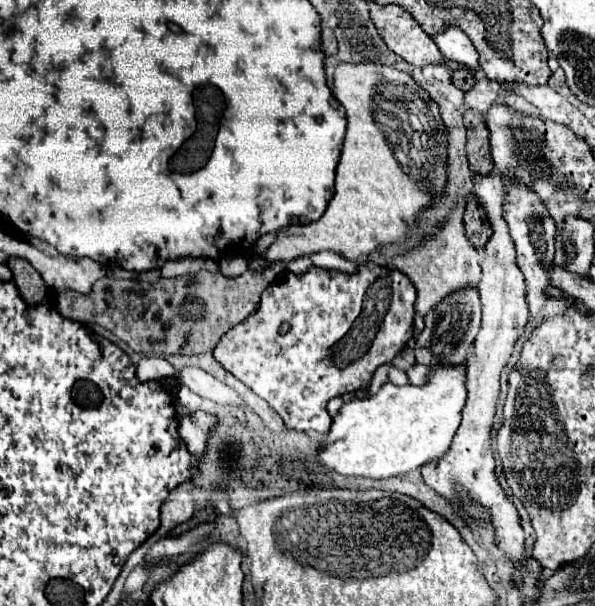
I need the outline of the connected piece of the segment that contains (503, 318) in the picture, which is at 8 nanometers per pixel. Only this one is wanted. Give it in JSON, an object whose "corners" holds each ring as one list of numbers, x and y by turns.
{"corners":[[495,173,491,175,475,175,475,189,473,195,477,197,477,201,481,203,481,207,487,211,487,219,493,227,493,235,485,245,485,255,481,261,481,281,479,281,479,293,481,293,481,305,483,305,483,321,481,321,481,331,473,343,473,355,467,359,467,403,463,407,463,421,451,441,451,447,447,451,447,455,443,455,443,459,437,459,435,463,427,463,421,467,421,475,423,481,435,489,439,495,443,495,449,501,459,501,459,495,455,493,457,485,463,485,469,493,471,499,481,503,489,513,491,513,491,523,497,529,497,545,509,555,509,557,517,557,523,553,523,529,519,525,519,513,515,509,515,505,509,501,509,497,503,493,503,489,499,487,493,467,495,467,495,459,493,459,493,451,491,451,491,425,493,425,493,417,495,417,495,403,499,397,499,375,503,371,503,367,507,365,511,353,513,353,513,345,519,339,519,335,525,329,525,323,529,319,529,309,527,309,527,299,525,299,525,279,523,273,519,271,517,263,515,263,515,247,513,247,513,239,509,235,507,223,503,219,503,199,505,199,505,187,503,187,503,179]]}

